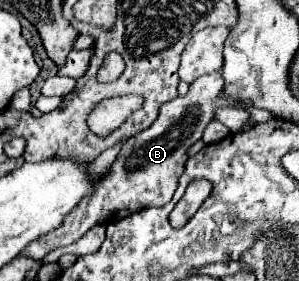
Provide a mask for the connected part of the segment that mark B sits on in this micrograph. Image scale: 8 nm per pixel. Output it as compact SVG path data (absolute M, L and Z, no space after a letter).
M216 70L212 74L204 74L198 80L194 80L190 84L190 90L186 96L178 96L178 98L162 104L160 114L154 120L154 124L150 128L146 128L144 132L134 134L122 146L122 150L120 150L116 162L110 166L110 172L106 174L106 178L102 178L100 182L94 184L94 192L86 194L76 204L76 208L72 208L72 212L64 216L62 224L56 230L30 242L20 252L20 256L32 258L32 260L42 260L54 248L76 242L90 228L94 228L98 224L106 226L106 224L122 220L138 210L168 204L178 188L178 180L188 162L190 146L202 138L204 128L214 118L212 98L214 98L214 94L222 92L222 86L224 86L222 70Z

